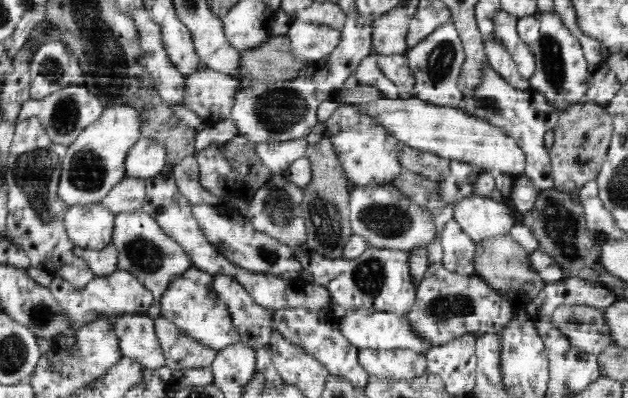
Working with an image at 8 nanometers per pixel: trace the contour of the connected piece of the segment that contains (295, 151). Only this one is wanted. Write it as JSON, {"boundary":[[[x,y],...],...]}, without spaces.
{"boundary":[[[306,138],[275,143],[253,143],[252,147],[262,164],[269,168],[285,168],[294,160],[304,158],[309,151]]]}

